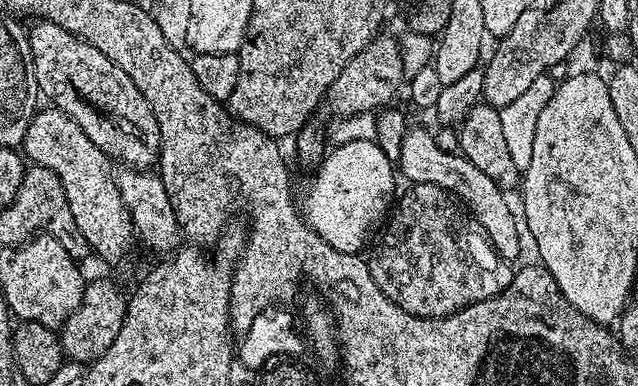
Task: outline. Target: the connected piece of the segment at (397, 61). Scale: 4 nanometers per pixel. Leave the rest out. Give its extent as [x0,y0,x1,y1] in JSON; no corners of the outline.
[326,34,406,117]

